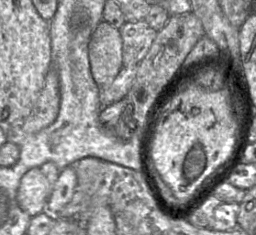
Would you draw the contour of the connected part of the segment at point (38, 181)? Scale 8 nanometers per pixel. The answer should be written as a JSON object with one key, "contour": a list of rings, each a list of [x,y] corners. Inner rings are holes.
{"contour":[[[40,167],[26,172],[17,192],[20,208],[31,218],[46,210],[47,200],[51,194],[51,186]]]}

